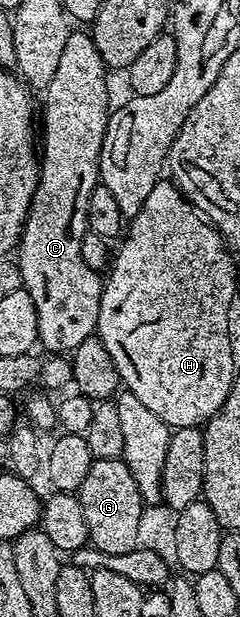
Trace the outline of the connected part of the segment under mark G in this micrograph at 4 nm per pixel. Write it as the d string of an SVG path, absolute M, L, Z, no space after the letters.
M122 459L92 460L89 475L85 475L85 483L81 483L77 496L81 511L85 511L85 527L89 527L87 540L91 547L106 555L120 555L135 549L138 543L137 525L145 502Z

